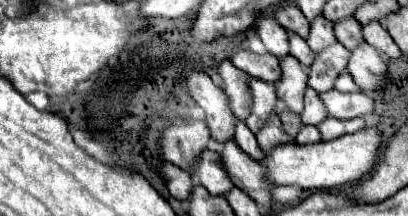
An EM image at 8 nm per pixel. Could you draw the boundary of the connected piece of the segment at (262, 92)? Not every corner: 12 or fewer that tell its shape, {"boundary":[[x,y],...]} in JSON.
{"boundary":[[249,78],[251,114],[245,120],[251,132],[265,124],[277,108],[273,84]]}

